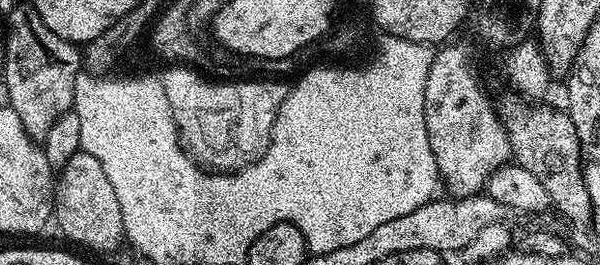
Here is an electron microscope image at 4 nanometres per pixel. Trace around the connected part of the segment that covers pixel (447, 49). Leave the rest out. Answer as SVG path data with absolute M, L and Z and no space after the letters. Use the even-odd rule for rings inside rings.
M446 43L438 47L433 54L431 70L427 74L425 91L425 121L427 138L431 142L431 154L437 159L438 177L449 187L448 195L453 198L478 195L486 187L489 176L497 168L510 163L513 151L509 135L497 115L494 101L489 101L477 72L472 68L473 56L461 44Z

